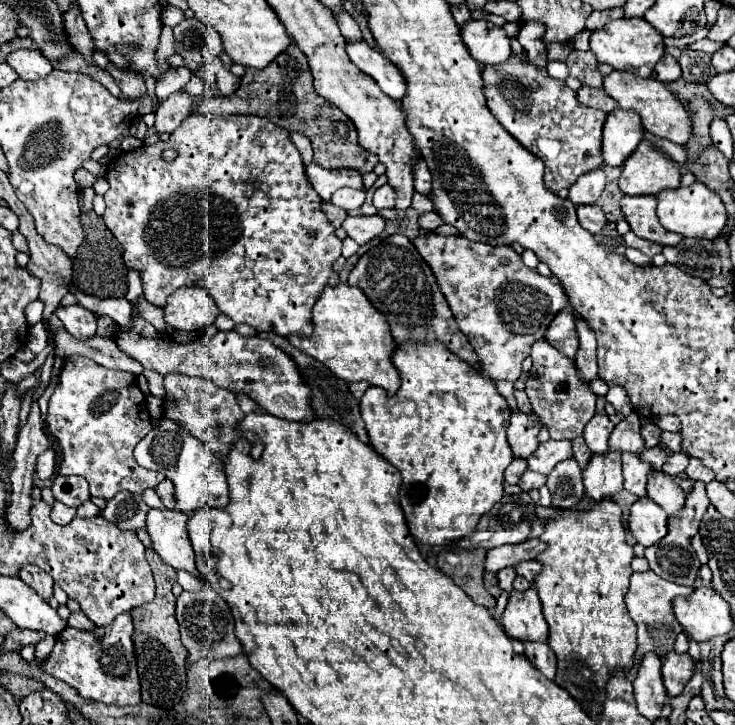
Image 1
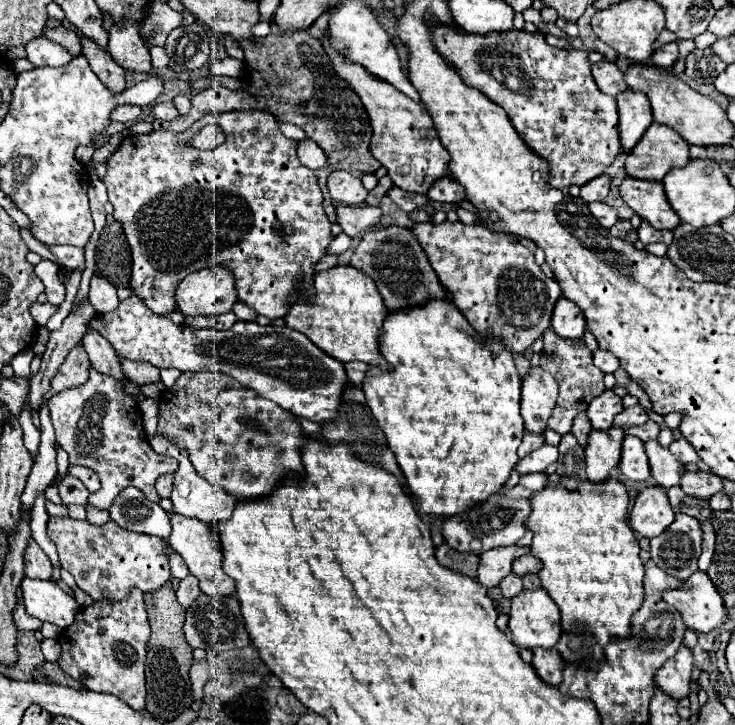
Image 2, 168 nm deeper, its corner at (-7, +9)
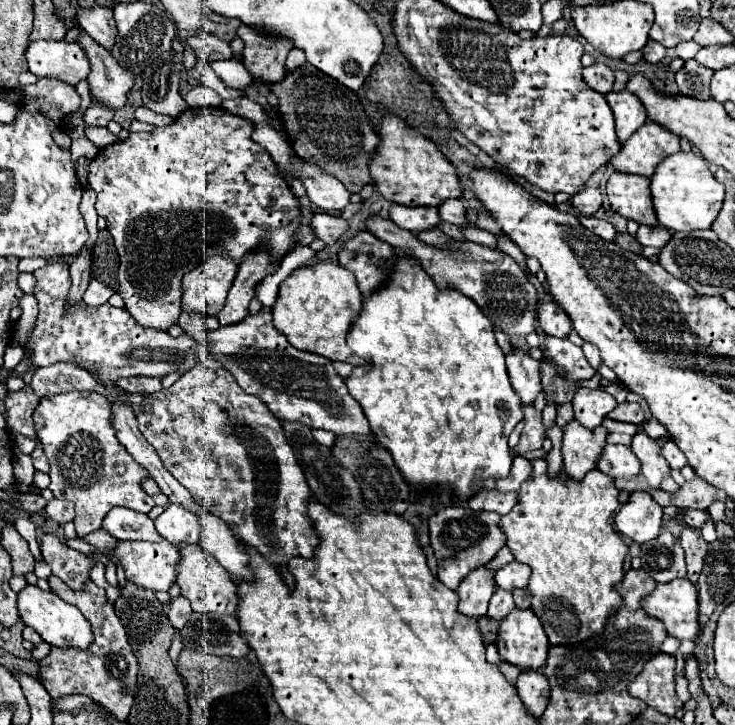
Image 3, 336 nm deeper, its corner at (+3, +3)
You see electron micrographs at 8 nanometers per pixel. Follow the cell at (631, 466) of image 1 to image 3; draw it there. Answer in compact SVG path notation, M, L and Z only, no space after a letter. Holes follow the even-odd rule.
M606 445L602 449L598 469L612 479L634 479L640 473L638 457L626 445Z

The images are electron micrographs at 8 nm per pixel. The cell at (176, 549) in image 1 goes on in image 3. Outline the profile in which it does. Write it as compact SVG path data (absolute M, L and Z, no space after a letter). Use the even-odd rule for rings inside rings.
M182 543L178 545L180 561L178 561L178 579L176 583L182 589L182 595L192 603L192 609L198 613L224 613L224 615L234 615L238 607L238 597L236 597L236 583L232 577L222 569L222 565L206 551L202 551L200 543L190 545Z

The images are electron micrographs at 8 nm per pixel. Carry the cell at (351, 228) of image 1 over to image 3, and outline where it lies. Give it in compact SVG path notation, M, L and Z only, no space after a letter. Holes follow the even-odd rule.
M316 213L312 217L312 227L316 231L316 237L320 237L326 245L334 245L350 229L350 223L330 213Z

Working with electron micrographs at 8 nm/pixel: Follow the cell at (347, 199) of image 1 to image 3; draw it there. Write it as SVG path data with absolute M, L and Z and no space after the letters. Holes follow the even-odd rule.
M306 163L294 175L304 181L310 201L320 209L342 211L350 203L350 191L344 187L344 183L336 177L330 177L328 173L314 169L314 165Z

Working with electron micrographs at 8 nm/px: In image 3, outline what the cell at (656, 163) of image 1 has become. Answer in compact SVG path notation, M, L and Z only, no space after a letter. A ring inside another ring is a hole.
M646 121L646 125L642 125L626 145L622 145L620 153L612 157L612 165L620 173L652 177L658 163L674 153L680 153L678 135Z

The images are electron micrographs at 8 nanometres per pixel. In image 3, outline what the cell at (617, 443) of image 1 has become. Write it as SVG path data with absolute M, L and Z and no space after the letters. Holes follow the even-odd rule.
M624 403L624 405L618 405L618 407L608 415L608 419L642 425L642 423L644 423L644 411L642 411L640 405L636 405L636 403Z

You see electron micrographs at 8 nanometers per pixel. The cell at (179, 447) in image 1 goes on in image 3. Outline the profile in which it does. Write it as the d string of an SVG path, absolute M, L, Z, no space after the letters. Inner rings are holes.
M168 503L166 511L156 519L158 533L172 545L198 543L202 533L200 515L188 511L184 505Z

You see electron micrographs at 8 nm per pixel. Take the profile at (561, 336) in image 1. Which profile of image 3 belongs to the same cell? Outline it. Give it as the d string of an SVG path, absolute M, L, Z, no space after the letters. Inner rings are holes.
M548 301L548 303L542 303L538 307L538 321L540 321L540 327L546 335L554 335L554 337L568 337L570 331L572 331L572 323L570 323L570 317L564 313L564 309L554 303L554 301Z

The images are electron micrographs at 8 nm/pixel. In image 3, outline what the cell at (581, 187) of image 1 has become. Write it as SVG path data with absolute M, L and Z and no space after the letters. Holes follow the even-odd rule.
M586 187L586 189L578 191L576 195L572 195L570 203L572 203L572 207L578 213L582 213L582 215L594 215L600 209L600 205L602 205L602 193L596 187Z

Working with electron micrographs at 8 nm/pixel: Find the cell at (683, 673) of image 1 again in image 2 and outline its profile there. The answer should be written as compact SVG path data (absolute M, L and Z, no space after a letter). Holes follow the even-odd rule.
M680 645L676 655L672 659L668 659L668 663L664 663L664 667L660 667L660 671L656 671L656 675L654 675L656 687L662 689L664 693L668 693L676 701L688 697L692 665L694 665L692 651L684 645Z

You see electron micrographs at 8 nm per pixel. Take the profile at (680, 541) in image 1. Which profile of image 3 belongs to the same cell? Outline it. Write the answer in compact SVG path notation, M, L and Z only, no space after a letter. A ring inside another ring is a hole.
M662 529L660 537L642 545L640 561L642 569L658 583L670 583L676 577L686 577L686 553L680 541Z

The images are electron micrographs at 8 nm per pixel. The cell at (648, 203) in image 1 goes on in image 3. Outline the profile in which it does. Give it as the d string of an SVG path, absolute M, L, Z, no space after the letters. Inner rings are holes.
M612 173L606 187L610 205L622 217L632 219L640 225L656 227L658 219L652 207L652 193L650 193L650 179L634 177L626 173Z

